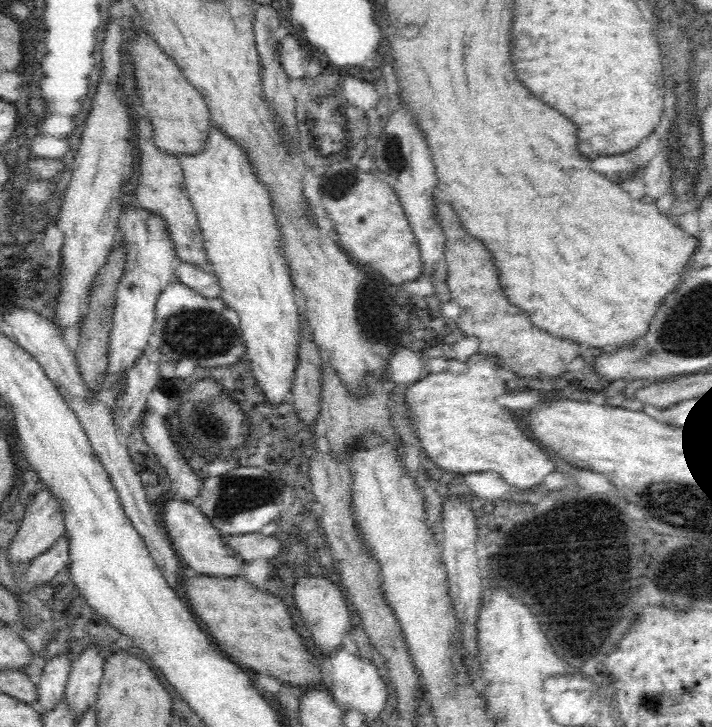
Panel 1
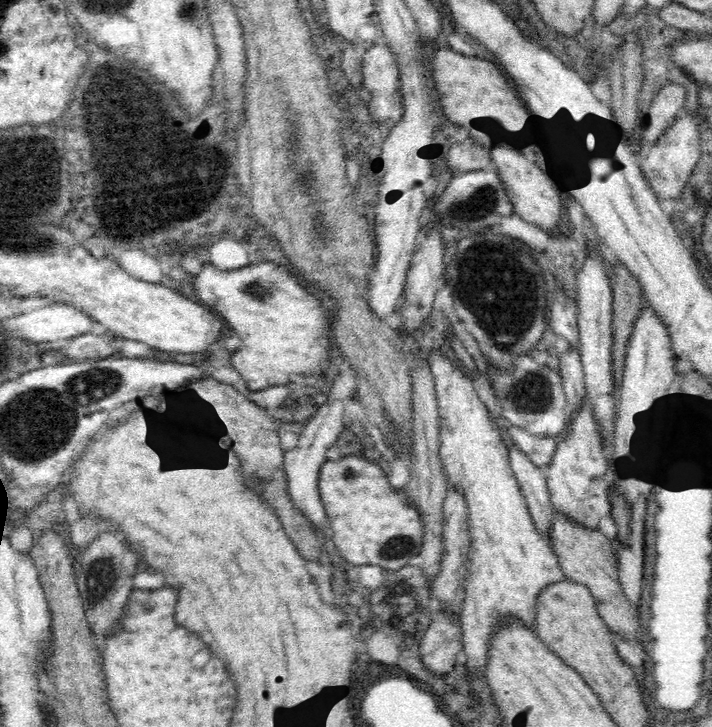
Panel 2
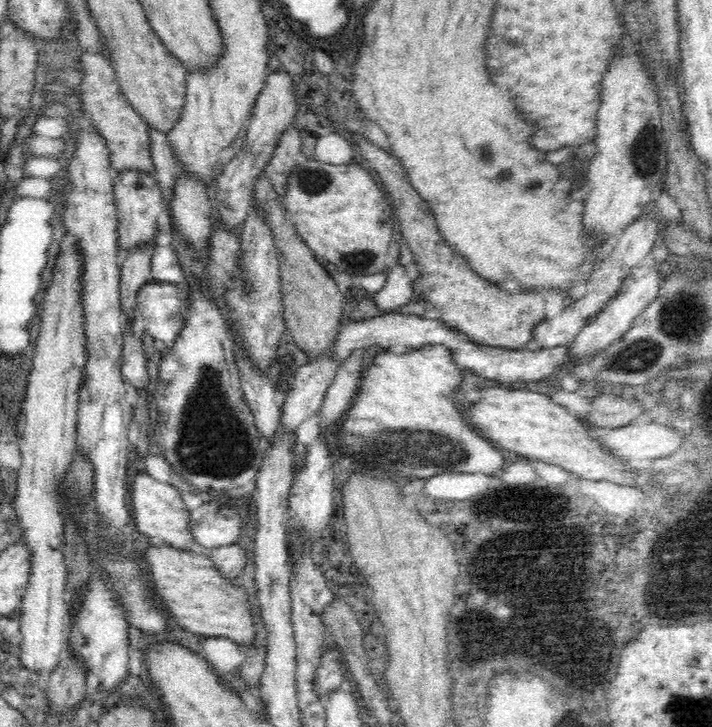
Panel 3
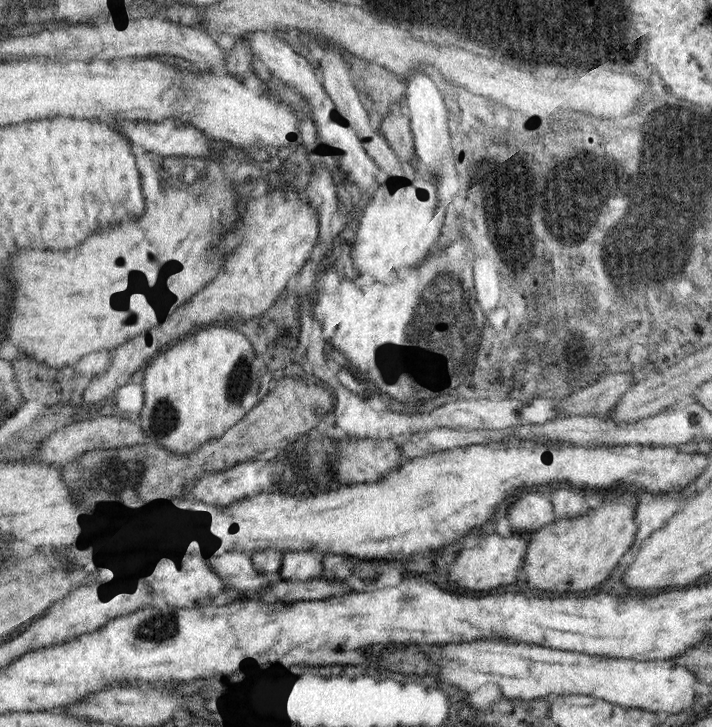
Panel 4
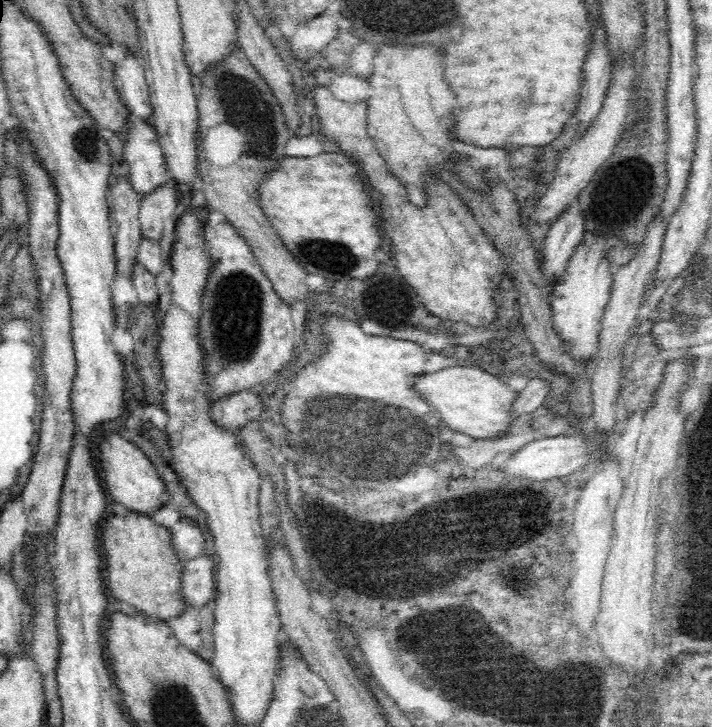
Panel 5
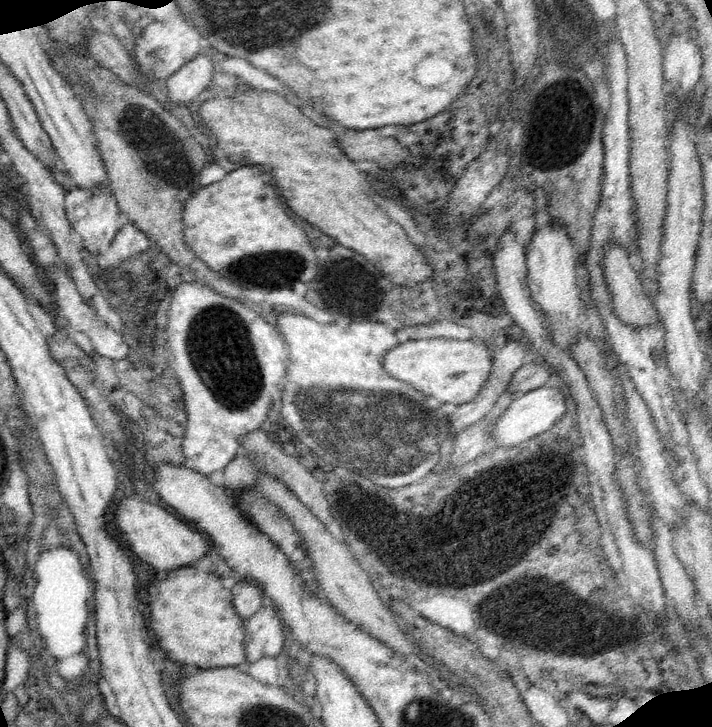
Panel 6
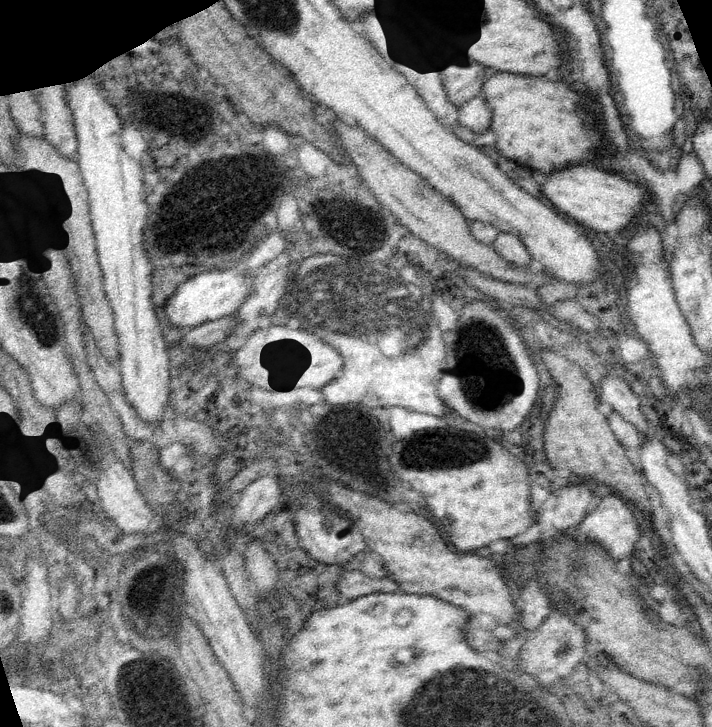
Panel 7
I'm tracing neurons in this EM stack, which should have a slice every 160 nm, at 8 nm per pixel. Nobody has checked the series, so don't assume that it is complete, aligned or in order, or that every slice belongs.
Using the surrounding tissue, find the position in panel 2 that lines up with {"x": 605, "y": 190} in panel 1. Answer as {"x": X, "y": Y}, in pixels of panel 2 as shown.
{"x": 128, "y": 554}

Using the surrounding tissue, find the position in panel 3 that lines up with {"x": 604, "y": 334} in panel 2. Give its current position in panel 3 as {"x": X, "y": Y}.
{"x": 103, "y": 389}

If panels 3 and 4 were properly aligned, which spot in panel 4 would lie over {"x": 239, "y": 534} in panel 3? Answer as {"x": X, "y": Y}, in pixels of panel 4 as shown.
{"x": 530, "y": 474}

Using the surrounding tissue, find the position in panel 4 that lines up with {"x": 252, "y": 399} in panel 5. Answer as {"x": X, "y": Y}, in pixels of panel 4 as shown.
{"x": 391, "y": 458}

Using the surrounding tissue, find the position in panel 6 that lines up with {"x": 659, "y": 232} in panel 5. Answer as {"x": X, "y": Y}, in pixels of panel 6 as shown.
{"x": 603, "y": 141}

